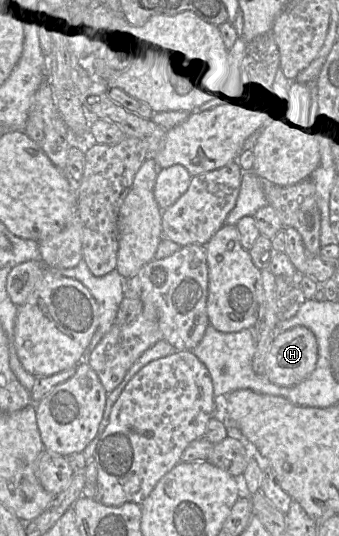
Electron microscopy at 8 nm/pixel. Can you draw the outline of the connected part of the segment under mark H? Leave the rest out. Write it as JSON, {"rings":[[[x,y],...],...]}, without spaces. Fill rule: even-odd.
{"rings":[[[308,328],[277,332],[266,357],[265,376],[279,386],[294,386],[313,372],[317,359],[317,340]]]}

